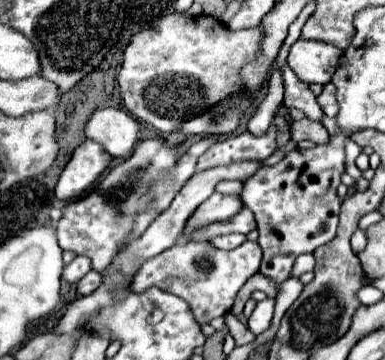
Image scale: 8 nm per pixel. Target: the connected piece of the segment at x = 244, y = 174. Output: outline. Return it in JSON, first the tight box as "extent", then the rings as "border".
{"extent":[115,161,263,281],"border":[[[241,161],[241,163],[231,163],[231,165],[225,165],[225,167],[213,167],[213,169],[195,173],[195,175],[181,187],[181,191],[179,191],[177,197],[173,199],[173,203],[169,205],[169,209],[163,211],[163,213],[147,227],[147,231],[145,231],[139,239],[131,241],[131,243],[125,247],[125,251],[119,253],[119,259],[115,259],[115,265],[121,269],[121,275],[131,281],[131,279],[137,275],[137,271],[141,269],[143,261],[153,259],[155,255],[159,255],[159,253],[163,253],[165,249],[173,247],[173,245],[179,241],[179,237],[181,237],[181,233],[183,233],[183,229],[185,229],[185,225],[187,225],[187,219],[193,215],[193,211],[195,211],[205,199],[211,197],[215,185],[217,185],[219,181],[225,181],[225,179],[247,181],[261,165],[263,165],[261,161]]]}

